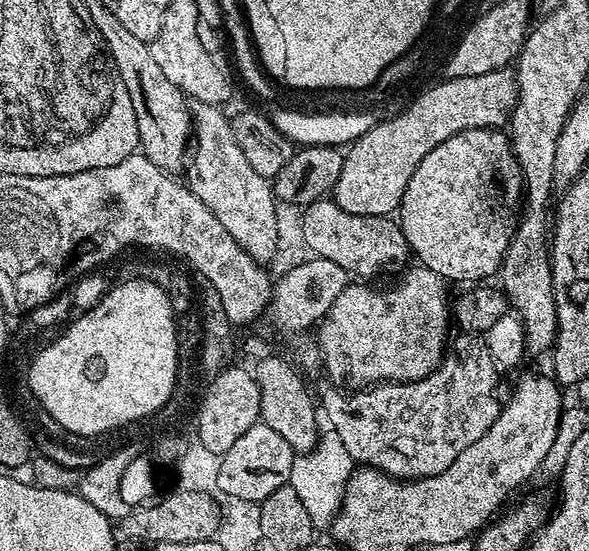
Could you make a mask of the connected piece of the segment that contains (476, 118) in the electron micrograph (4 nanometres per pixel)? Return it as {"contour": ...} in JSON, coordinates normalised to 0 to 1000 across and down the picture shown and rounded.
{"contour":[[[854,123],[827,129],[827,136],[749,143],[744,154],[718,163],[683,205],[674,205],[655,220],[642,218],[621,243],[591,265],[582,307],[565,334],[564,365],[582,383],[596,383],[596,390],[657,394],[672,388],[681,377],[684,347],[691,347],[691,332],[698,332],[698,318],[705,318],[705,303],[711,303],[711,296],[718,296],[718,289],[739,274],[745,260],[795,234],[840,234],[862,221],[878,191],[878,142],[864,131],[862,123]]]}

